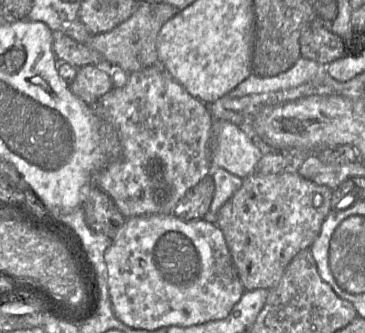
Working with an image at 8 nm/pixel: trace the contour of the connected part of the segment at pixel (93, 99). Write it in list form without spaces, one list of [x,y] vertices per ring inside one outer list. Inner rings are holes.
[[[97,66],[77,68],[77,74],[69,88],[71,93],[85,104],[95,104],[113,88],[110,76]]]

